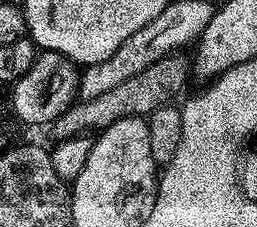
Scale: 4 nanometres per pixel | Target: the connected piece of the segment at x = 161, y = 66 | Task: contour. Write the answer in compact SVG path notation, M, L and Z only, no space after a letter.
M172 54L153 62L153 66L149 66L149 70L141 70L137 78L128 78L126 82L121 82L121 86L116 86L98 98L79 100L65 109L53 122L54 139L72 140L75 136L98 134L126 116L150 116L153 110L176 99L174 96L187 84L187 72L189 76L189 60L183 54Z

